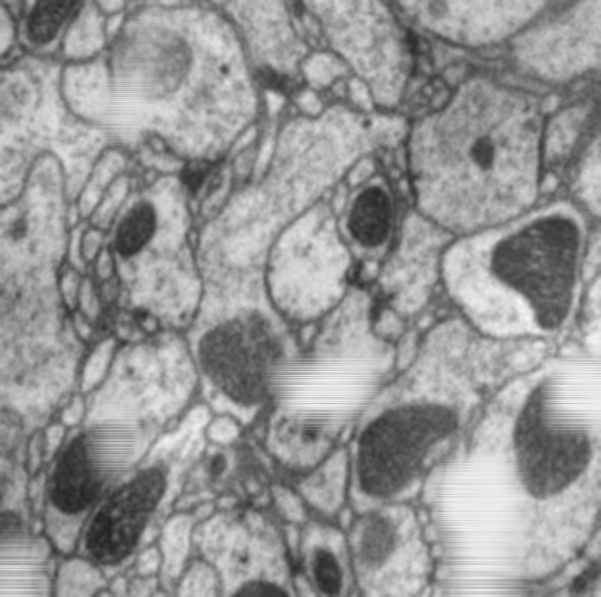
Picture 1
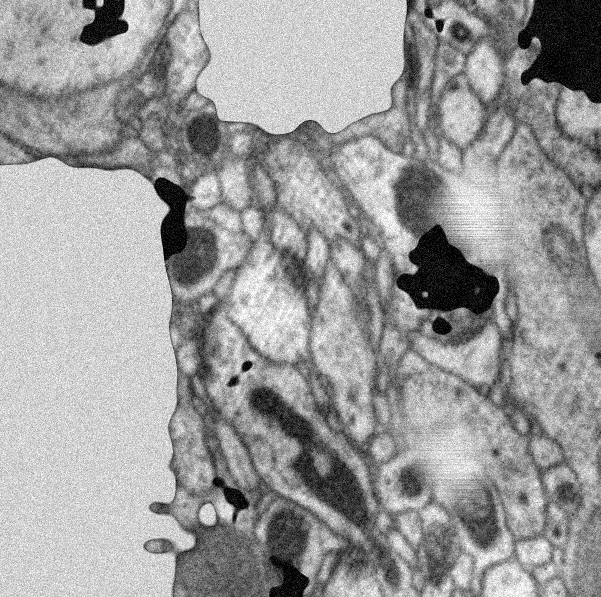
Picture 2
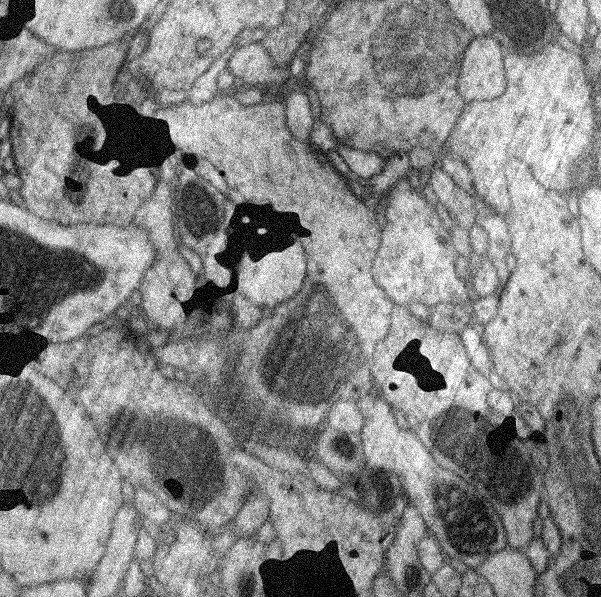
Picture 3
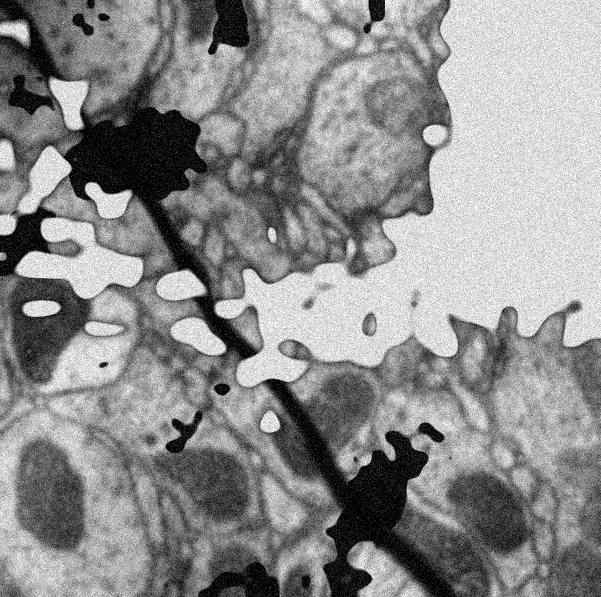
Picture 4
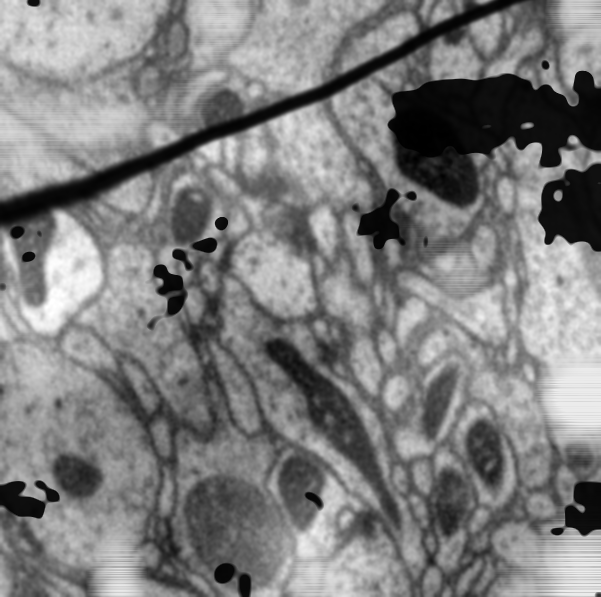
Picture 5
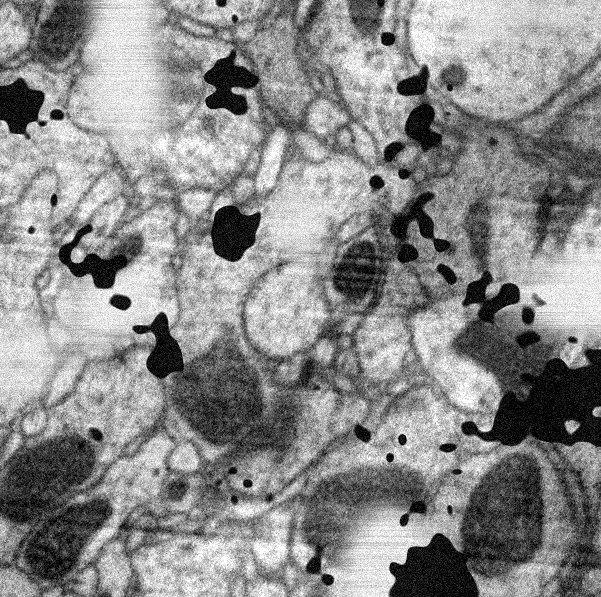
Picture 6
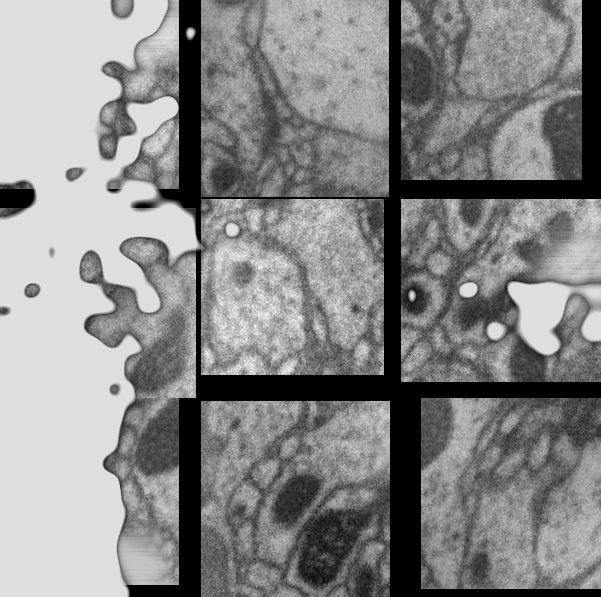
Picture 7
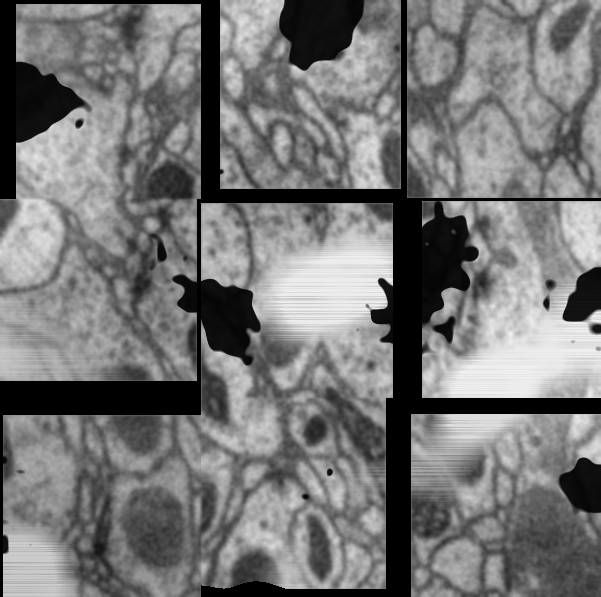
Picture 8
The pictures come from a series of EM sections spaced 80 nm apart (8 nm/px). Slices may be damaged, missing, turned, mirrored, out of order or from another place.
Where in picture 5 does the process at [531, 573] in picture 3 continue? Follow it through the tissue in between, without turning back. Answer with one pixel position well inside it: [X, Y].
[518, 544]

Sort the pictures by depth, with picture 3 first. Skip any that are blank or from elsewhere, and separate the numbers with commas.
3, 6, 1, 4, 8, 7, 2, 5

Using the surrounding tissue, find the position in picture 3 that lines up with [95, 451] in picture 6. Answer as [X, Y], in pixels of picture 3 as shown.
[438, 423]

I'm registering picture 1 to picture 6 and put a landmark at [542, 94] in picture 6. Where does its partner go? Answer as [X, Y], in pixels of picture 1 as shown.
[527, 14]

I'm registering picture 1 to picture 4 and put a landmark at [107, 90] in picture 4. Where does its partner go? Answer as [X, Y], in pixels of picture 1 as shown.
[437, 22]

